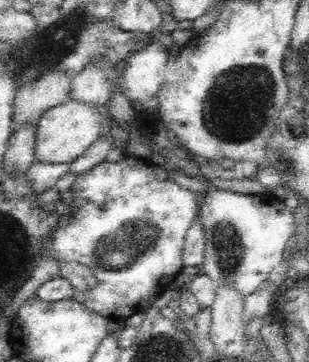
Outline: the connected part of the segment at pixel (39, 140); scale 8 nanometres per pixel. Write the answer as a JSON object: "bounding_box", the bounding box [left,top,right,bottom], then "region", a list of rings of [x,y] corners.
{"bounding_box":[35,99,106,164],"region":[[[74,99],[48,109],[37,122],[35,134],[35,162],[70,164],[74,162],[106,130],[105,109],[95,108]]]}

